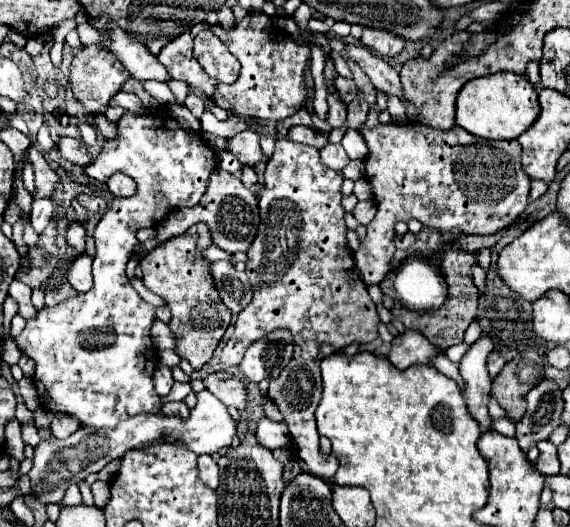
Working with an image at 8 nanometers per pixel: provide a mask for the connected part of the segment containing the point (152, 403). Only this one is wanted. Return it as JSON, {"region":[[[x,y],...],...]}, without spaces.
{"region":[[[166,109],[148,111],[148,113],[130,113],[124,111],[118,121],[118,137],[104,139],[94,165],[86,169],[86,174],[105,183],[107,179],[120,171],[130,175],[138,191],[128,199],[114,199],[112,207],[104,213],[100,223],[94,229],[96,241],[96,259],[92,263],[94,287],[88,293],[78,293],[72,299],[44,307],[36,313],[34,319],[26,321],[24,331],[16,337],[16,345],[22,353],[26,353],[36,363],[34,385],[40,395],[44,409],[52,413],[64,413],[76,417],[82,425],[90,427],[114,427],[118,421],[134,417],[138,413],[160,411],[160,397],[152,383],[152,373],[158,365],[156,347],[150,337],[150,325],[156,319],[154,305],[148,305],[132,287],[126,277],[126,263],[132,257],[134,245],[138,243],[136,231],[144,225],[158,225],[172,209],[178,207],[196,207],[202,195],[208,189],[210,173],[216,169],[216,153],[214,149],[200,137],[190,131],[184,131],[180,123]]]}

